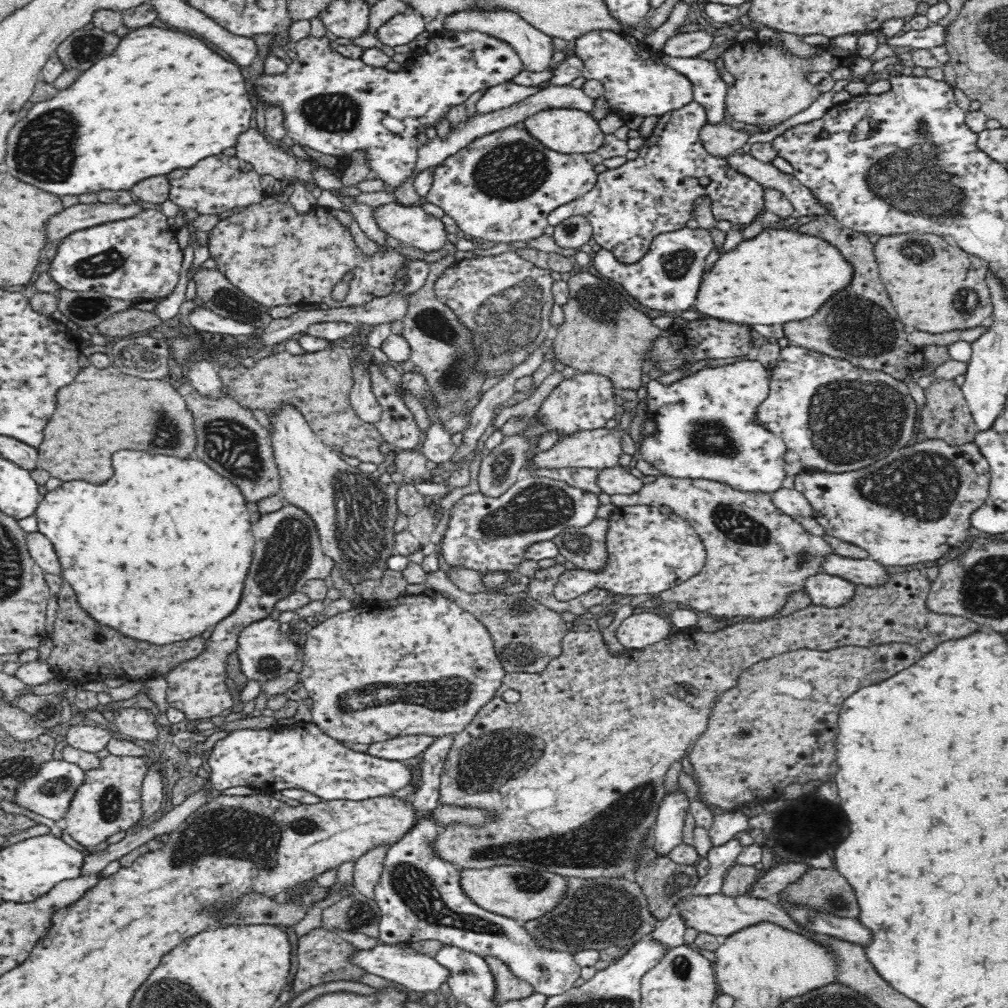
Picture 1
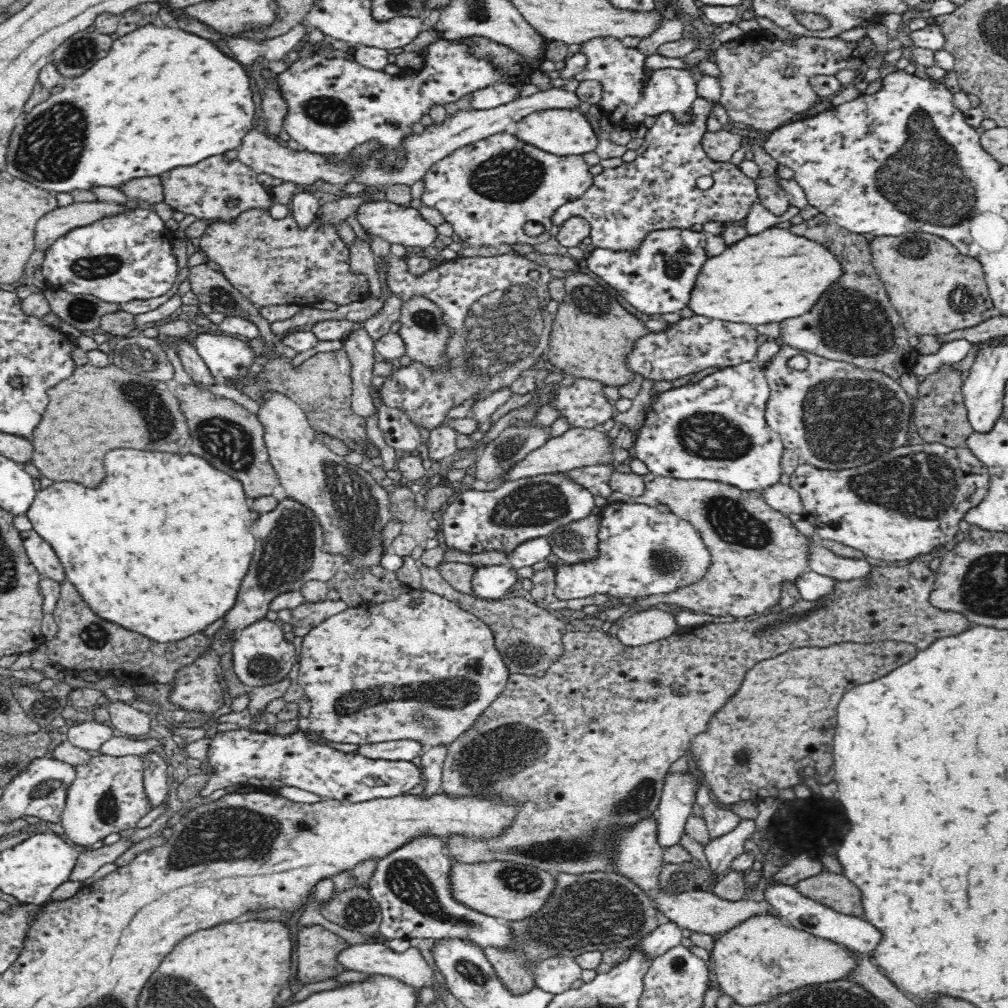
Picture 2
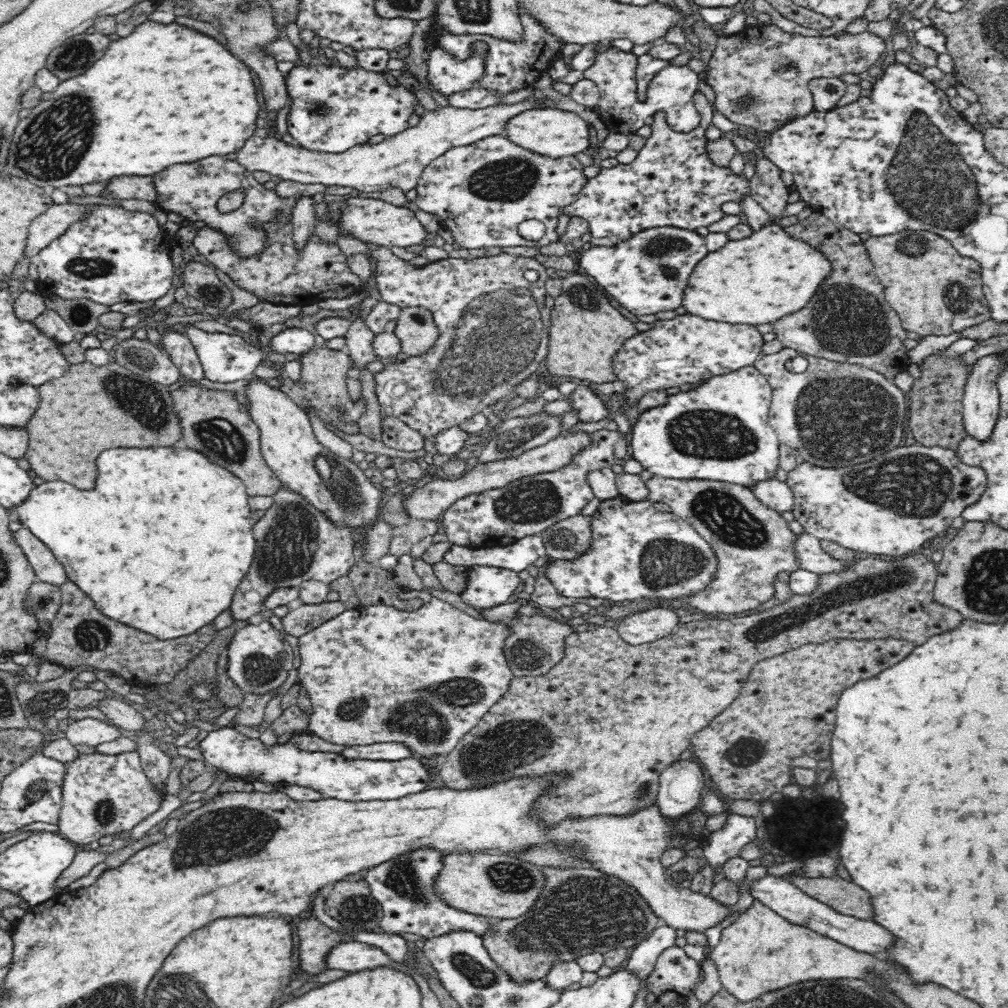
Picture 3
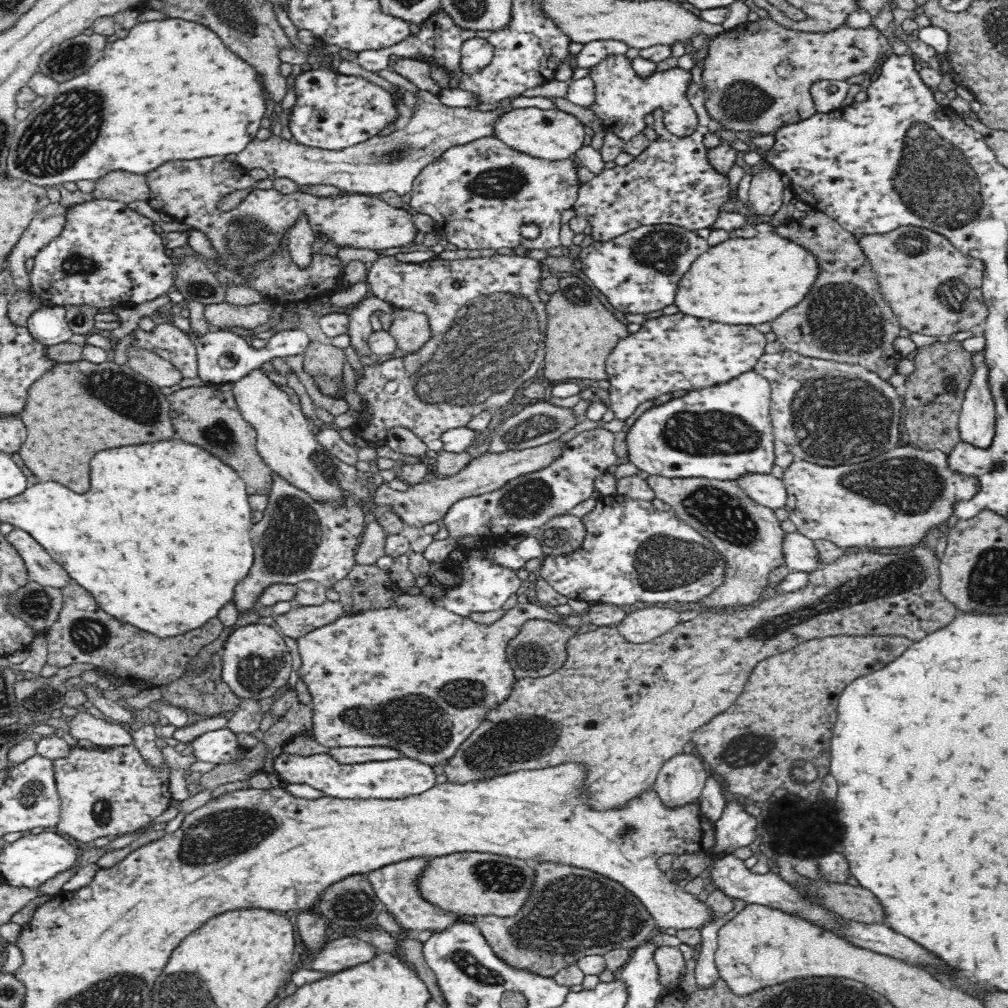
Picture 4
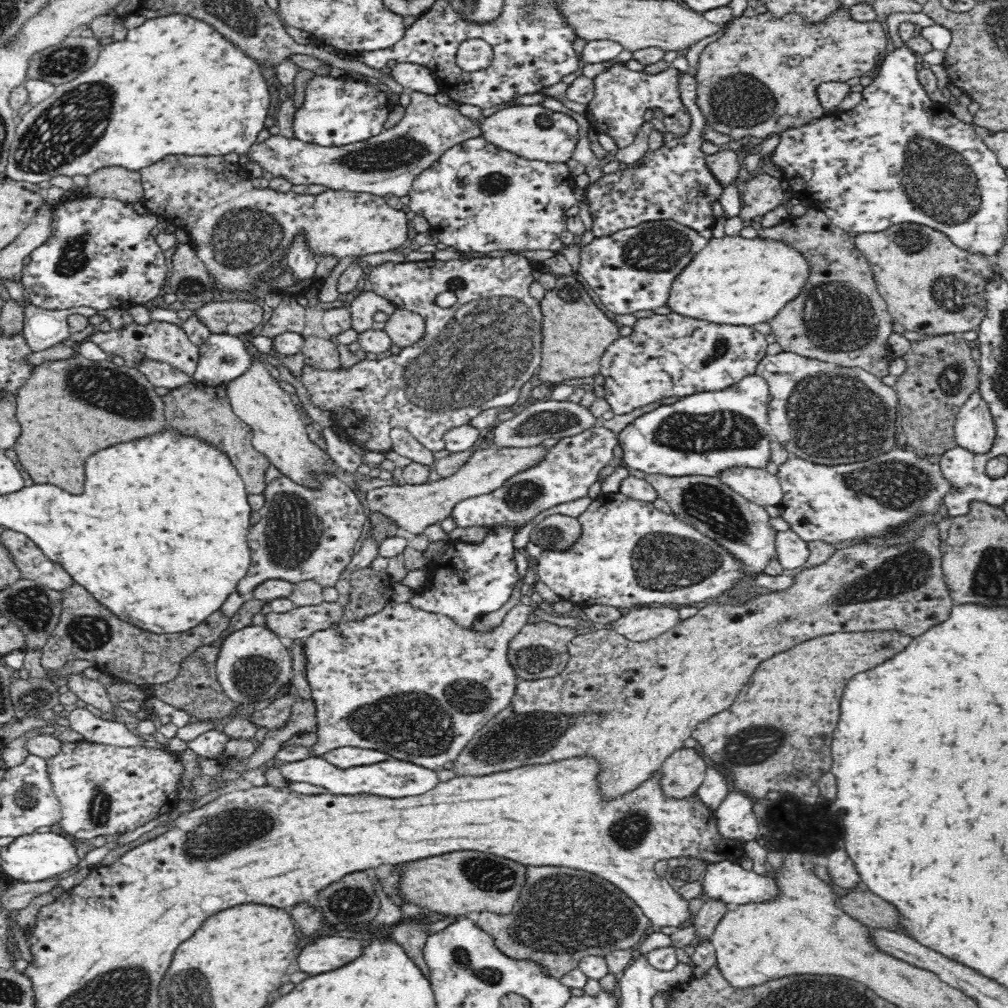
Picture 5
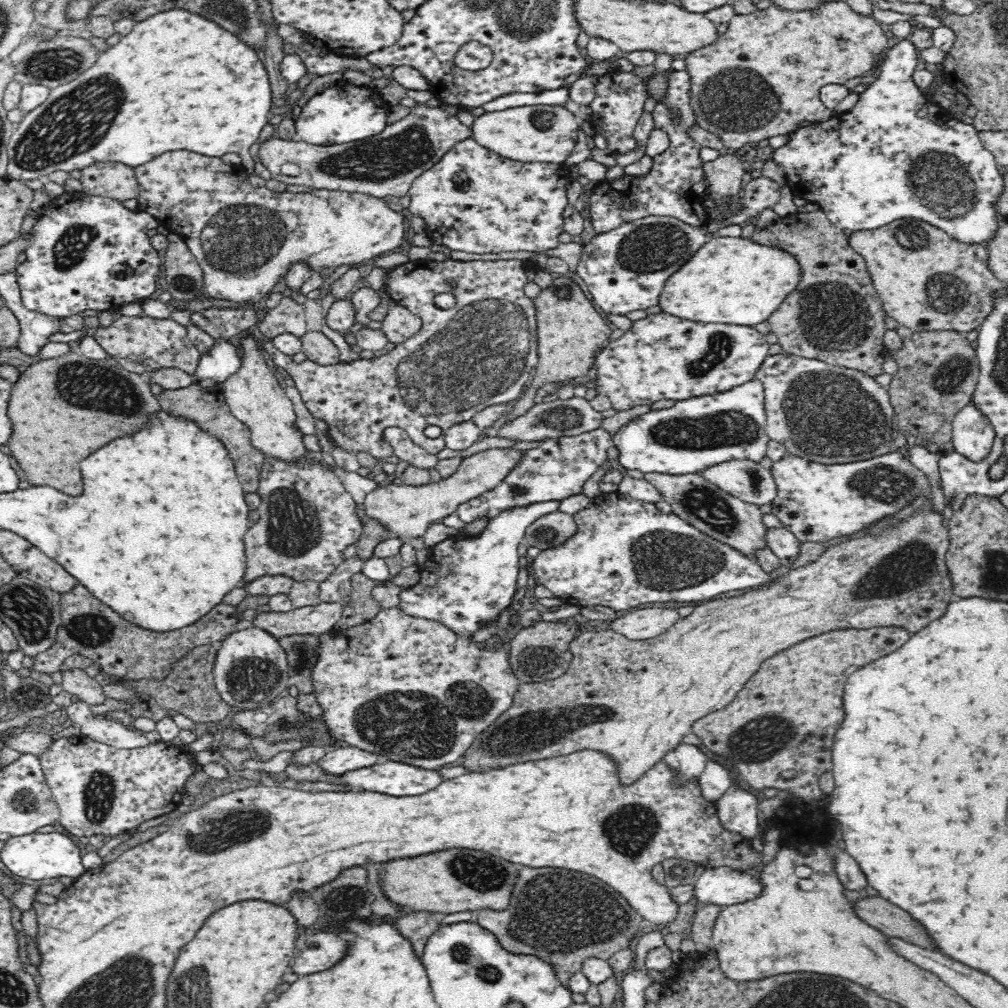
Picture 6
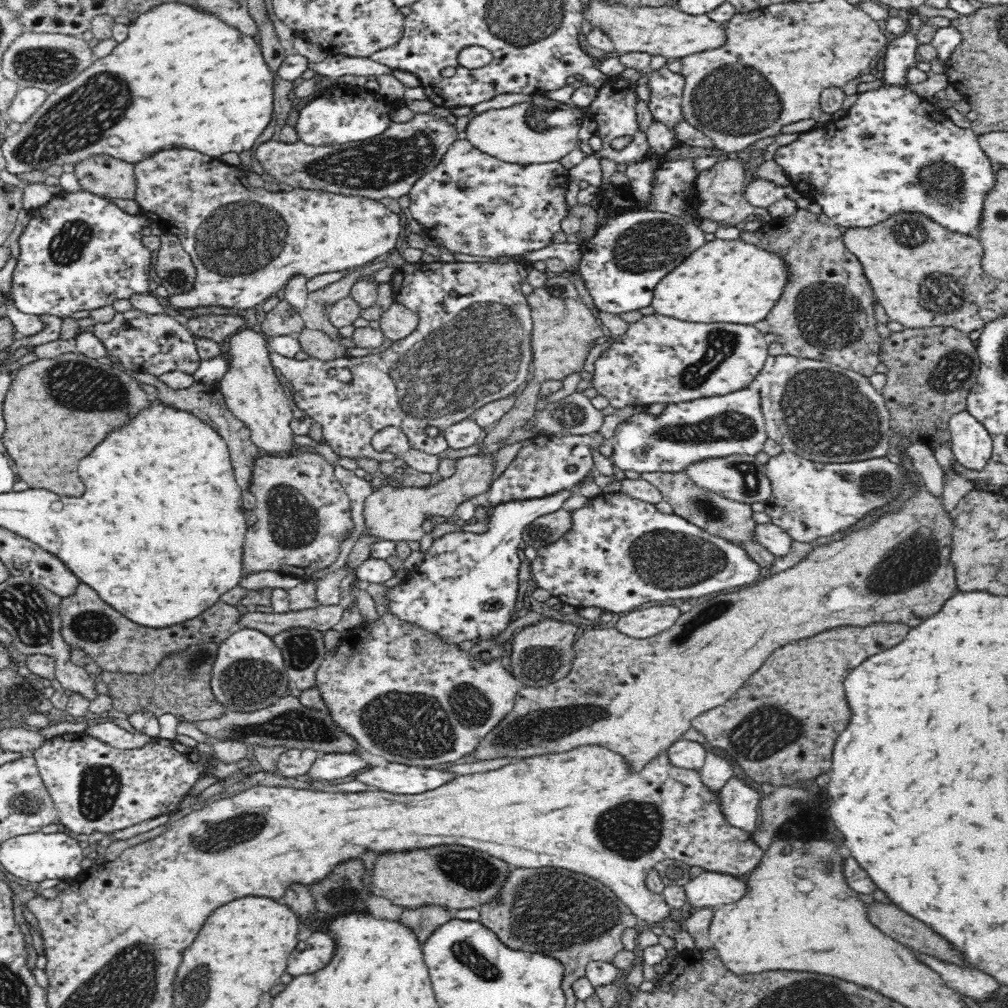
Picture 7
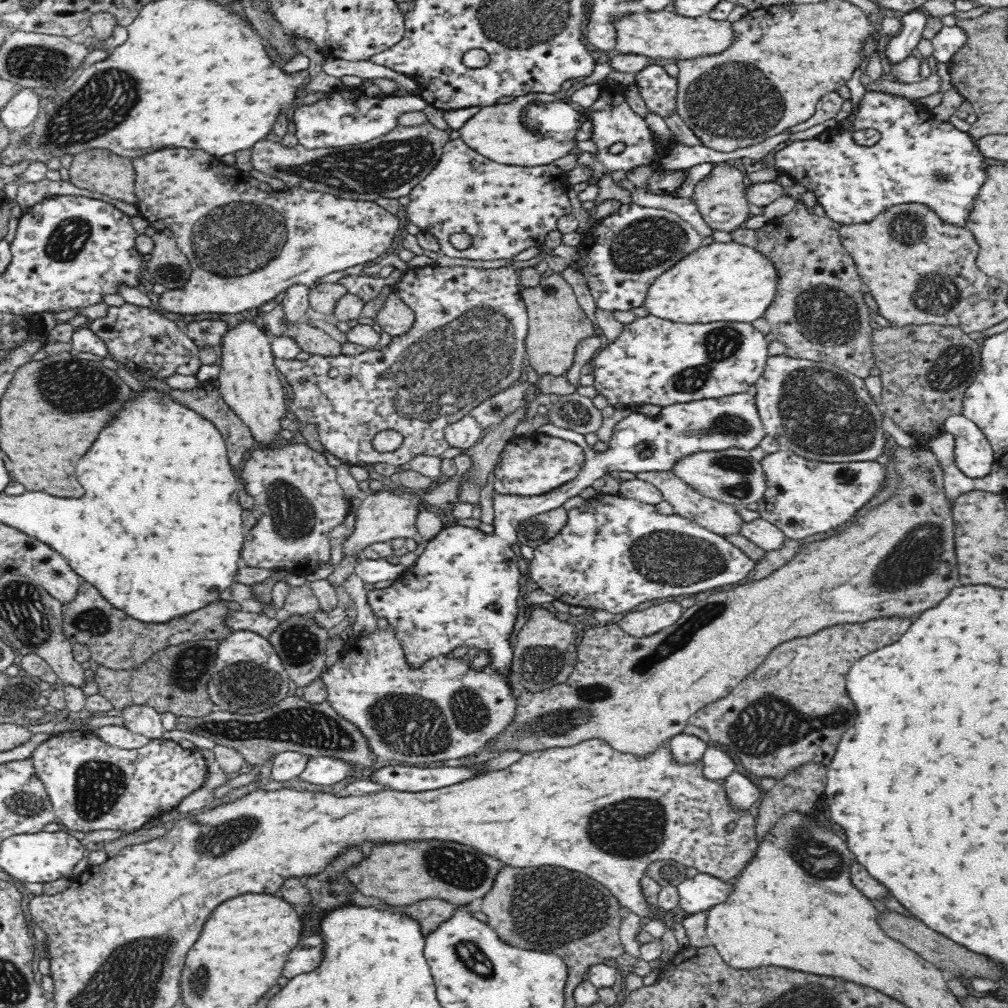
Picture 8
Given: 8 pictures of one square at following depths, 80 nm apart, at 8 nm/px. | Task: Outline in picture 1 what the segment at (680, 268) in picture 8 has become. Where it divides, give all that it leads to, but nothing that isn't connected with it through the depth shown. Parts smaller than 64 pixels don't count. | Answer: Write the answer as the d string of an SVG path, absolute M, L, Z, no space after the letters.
M770 226L756 238L742 241L735 250L722 254L710 272L705 274L694 309L714 319L722 318L722 321L748 326L802 322L814 316L832 296L852 286L856 270L848 260L842 250L828 240L789 228L780 230Z

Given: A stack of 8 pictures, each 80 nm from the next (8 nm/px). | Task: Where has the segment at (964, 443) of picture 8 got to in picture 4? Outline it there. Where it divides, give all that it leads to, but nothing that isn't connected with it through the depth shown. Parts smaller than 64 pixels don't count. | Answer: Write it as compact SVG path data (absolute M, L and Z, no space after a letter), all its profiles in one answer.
M984 361L975 366L965 390L958 422L960 440L978 447L990 446L995 435L996 420L990 365Z

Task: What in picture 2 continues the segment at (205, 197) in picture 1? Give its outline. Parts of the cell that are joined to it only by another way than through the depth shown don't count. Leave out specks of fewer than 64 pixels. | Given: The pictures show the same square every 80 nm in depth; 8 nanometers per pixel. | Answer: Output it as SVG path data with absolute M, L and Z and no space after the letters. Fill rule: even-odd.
M214 156L198 162L196 166L190 168L178 168L170 170L170 174L162 174L164 182L164 202L174 211L184 213L184 215L193 215L197 218L208 218L213 222L216 220L230 222L238 218L240 212L250 210L250 207L268 207L273 203L271 192L258 183L258 173L245 164L234 158ZM234 202L234 206L228 206Z

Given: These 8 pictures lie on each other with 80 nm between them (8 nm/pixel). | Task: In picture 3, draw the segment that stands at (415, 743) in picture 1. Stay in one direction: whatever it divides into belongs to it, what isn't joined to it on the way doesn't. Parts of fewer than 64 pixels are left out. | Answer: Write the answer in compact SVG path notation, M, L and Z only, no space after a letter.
M383 742L374 745L347 747L342 754L348 760L398 761L416 757L410 746L397 742Z

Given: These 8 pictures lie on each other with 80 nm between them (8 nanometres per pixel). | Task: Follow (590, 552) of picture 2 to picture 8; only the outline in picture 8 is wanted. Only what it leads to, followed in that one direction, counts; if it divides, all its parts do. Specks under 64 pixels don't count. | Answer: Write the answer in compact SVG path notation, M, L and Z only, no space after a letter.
M558 506L554 510L548 510L545 513L528 518L526 529L520 530L522 536L518 536L519 544L526 544L526 546L535 549L537 546L548 542L566 524L566 512L563 507Z

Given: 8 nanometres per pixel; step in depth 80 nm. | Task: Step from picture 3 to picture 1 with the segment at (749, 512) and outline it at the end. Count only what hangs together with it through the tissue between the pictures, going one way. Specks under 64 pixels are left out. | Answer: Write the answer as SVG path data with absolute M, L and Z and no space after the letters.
M660 476L656 478L652 484L643 484L642 488L638 490L636 493L632 494L614 494L614 496L610 495L610 503L613 503L615 507L624 507L624 506L636 506L636 505L648 505L648 506L670 506L672 512L676 513L678 516L685 518L691 525L692 528L698 533L700 540L703 542L706 558L704 561L704 566L698 571L698 575L691 576L688 580L682 582L682 584L673 586L664 592L658 593L658 597L663 602L677 602L678 604L684 604L687 608L692 608L699 612L700 614L708 614L715 616L716 618L725 618L730 616L754 616L756 618L764 618L766 617L774 617L784 606L786 606L786 602L794 596L794 594L804 594L806 593L806 581L816 574L824 573L824 566L826 560L830 558L830 556L834 556L836 554L836 549L826 539L822 536L816 536L814 534L810 534L810 532L806 532L806 528L802 526L801 523L795 522L792 519L792 516L788 516L788 514L784 514L780 508L774 505L774 501L772 501L772 495L763 494L763 493L742 493L738 490L731 489L730 486L722 485L721 483L711 481L708 479L681 479L674 478L670 476Z

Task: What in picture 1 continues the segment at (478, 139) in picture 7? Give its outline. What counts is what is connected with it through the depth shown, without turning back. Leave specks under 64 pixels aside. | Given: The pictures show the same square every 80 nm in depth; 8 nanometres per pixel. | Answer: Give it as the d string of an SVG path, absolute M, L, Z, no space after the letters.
M574 107L541 110L538 114L524 120L524 125L546 147L564 154L586 154L586 152L597 151L605 137L598 120L590 112Z

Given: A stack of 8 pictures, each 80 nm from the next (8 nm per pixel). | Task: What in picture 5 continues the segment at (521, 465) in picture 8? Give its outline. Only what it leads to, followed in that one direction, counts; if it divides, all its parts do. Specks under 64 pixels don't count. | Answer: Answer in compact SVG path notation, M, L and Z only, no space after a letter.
M588 427L582 432L574 436L561 438L559 442L550 447L550 451L546 458L534 466L533 469L525 470L524 473L516 474L510 478L501 488L494 490L490 494L482 494L482 497L465 498L455 504L452 509L452 520L456 524L456 528L487 528L488 532L492 529L510 528L521 529L534 522L534 518L538 514L542 514L544 510L554 508L556 504L568 504L574 500L580 500L584 496L588 496L590 486L598 480L598 474L602 468L610 466L614 462L614 446L617 444L617 436L611 430L605 427Z

